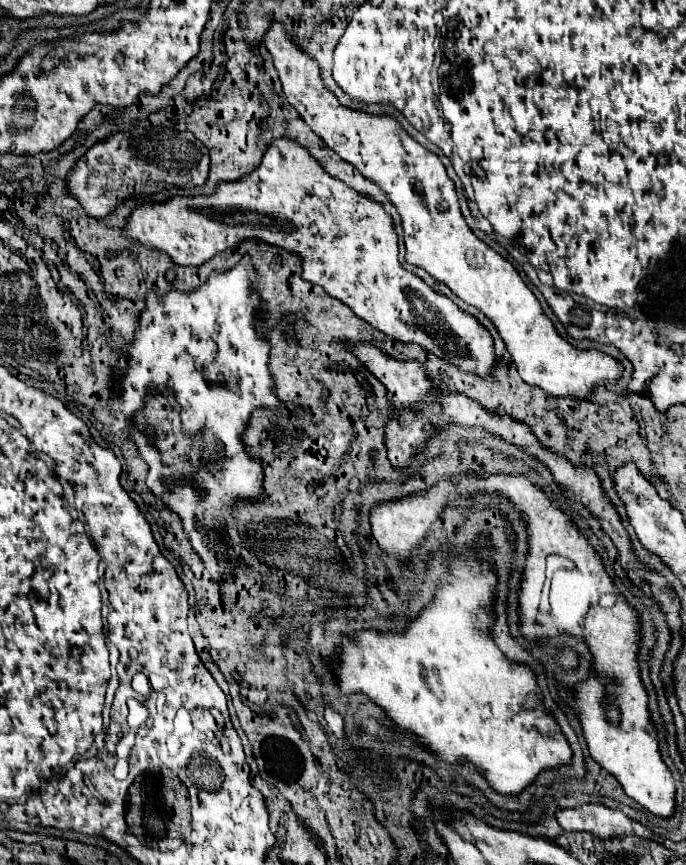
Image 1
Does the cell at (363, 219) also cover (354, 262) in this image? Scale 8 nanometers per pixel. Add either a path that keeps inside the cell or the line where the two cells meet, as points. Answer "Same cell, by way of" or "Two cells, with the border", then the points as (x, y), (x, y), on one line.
Same cell, by way of (351, 241)

